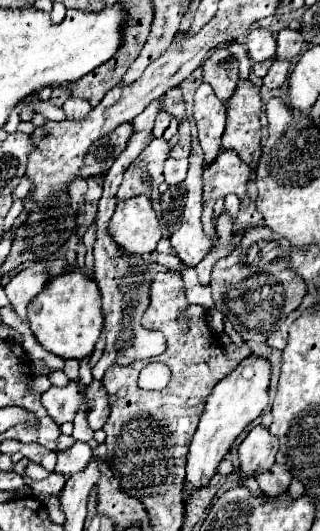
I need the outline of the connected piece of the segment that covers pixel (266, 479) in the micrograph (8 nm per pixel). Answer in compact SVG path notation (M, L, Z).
M274 463L272 469L268 469L266 473L256 473L254 477L260 485L260 489L266 493L266 495L278 495L278 493L284 493L292 481L292 473L288 471L288 465L280 465L280 463Z

